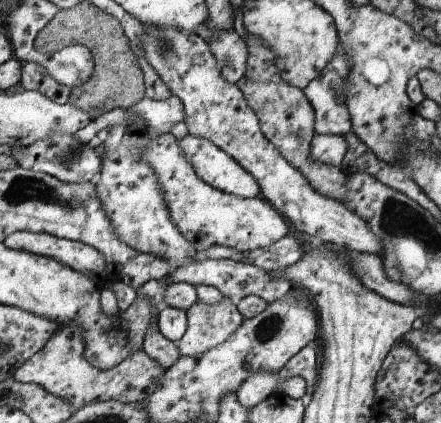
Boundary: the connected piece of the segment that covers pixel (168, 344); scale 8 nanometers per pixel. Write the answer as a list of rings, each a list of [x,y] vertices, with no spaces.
[[[157,317],[152,319],[152,323],[145,331],[142,349],[151,360],[157,362],[157,364],[165,370],[172,364],[175,364],[181,355],[177,344],[167,340],[167,337],[161,334]]]

